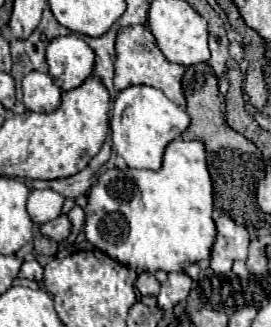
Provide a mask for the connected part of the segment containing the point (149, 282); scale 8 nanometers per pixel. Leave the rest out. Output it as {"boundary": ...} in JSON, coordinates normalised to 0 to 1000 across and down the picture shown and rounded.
{"boundary":[[[524,832],[502,856],[502,881],[524,905],[583,905],[590,893],[590,862],[568,850],[568,838],[554,832]]]}

